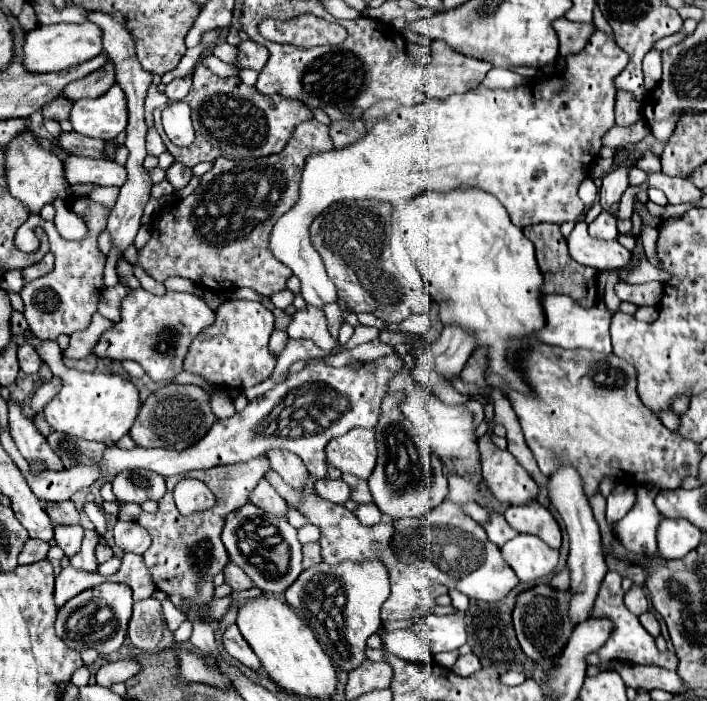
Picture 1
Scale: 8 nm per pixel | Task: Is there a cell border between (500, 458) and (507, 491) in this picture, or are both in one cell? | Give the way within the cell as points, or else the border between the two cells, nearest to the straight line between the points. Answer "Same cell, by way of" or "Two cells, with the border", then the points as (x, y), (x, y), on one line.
Same cell, by way of (509, 473)

